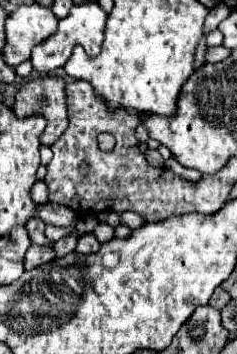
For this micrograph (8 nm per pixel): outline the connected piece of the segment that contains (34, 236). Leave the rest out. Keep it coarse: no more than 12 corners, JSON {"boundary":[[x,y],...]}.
{"boundary":[[39,217],[27,221],[33,245],[53,247],[45,237],[45,223]]}

